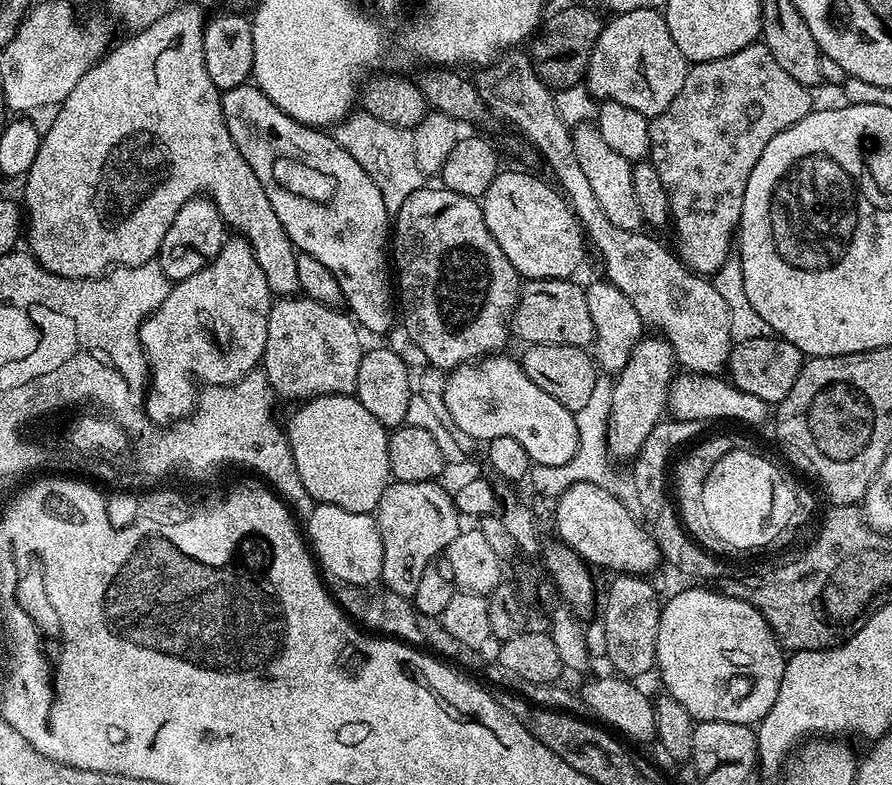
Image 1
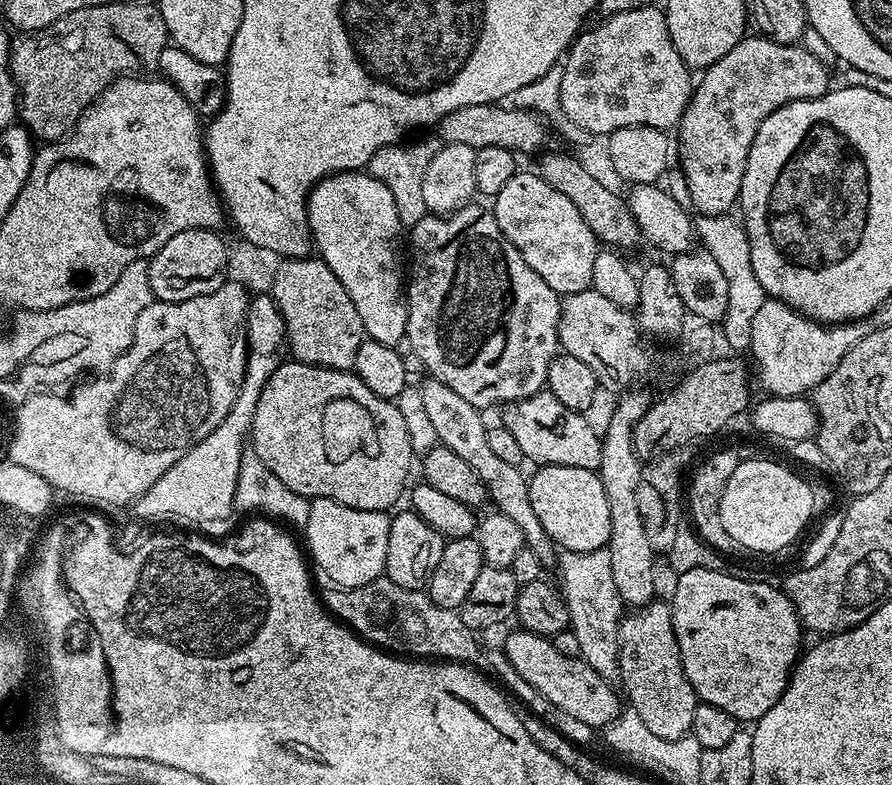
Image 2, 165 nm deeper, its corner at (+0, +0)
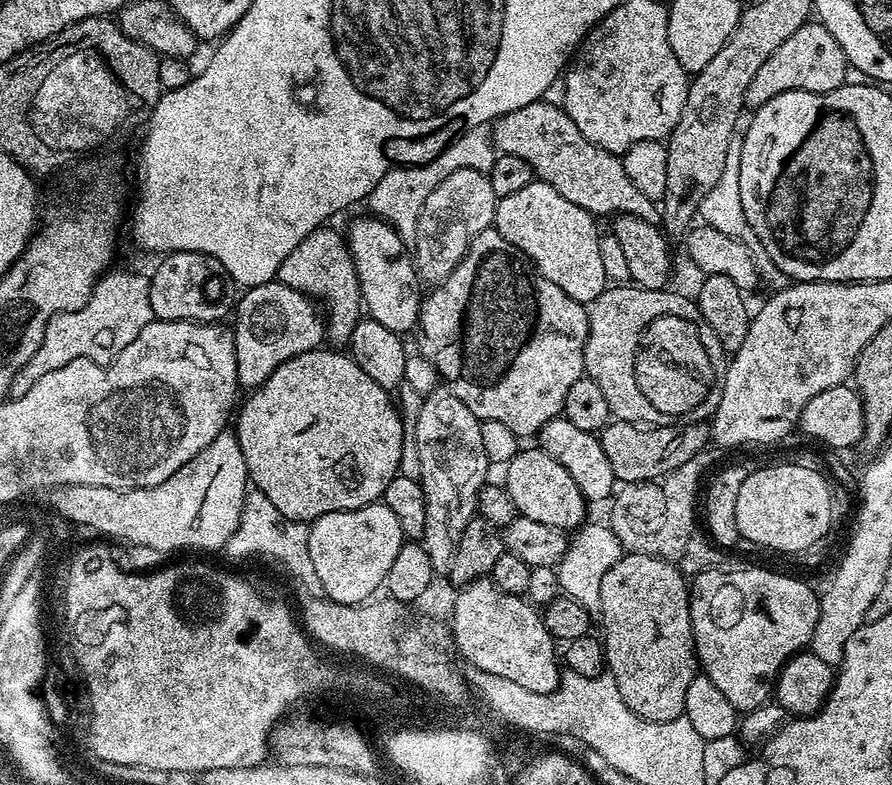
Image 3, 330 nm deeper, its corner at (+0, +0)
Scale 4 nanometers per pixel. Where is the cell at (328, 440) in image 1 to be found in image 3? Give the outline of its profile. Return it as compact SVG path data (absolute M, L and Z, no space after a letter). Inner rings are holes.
M321 346L315 348L313 352L298 354L286 362L282 362L282 366L278 366L278 370L274 370L274 374L270 374L270 378L266 378L266 382L262 382L262 386L251 389L247 393L248 401L245 404L243 401L239 405L238 415L234 420L234 431L238 438L238 446L242 446L242 458L246 458L246 470L251 487L257 492L266 494L266 498L270 498L270 502L278 509L278 514L282 514L288 520L311 522L322 514L358 510L367 504L375 504L383 497L386 486L390 486L390 482L400 471L403 422L389 389L378 386L378 382L374 382L374 378L370 378L362 371L362 366L358 366L352 361L351 355L344 353L343 356L340 352L343 351Z

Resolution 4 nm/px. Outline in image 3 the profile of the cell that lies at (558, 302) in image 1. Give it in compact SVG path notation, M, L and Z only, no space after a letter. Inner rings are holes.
M608 286L598 299L587 305L588 337L584 347L584 370L606 394L612 416L628 424L651 426L653 428L673 427L674 421L658 412L648 402L648 394L638 390L638 380L634 374L638 356L638 336L646 328L646 322L656 316L656 312L672 310L672 306L695 306L691 295L668 292L669 290L646 290L639 286Z

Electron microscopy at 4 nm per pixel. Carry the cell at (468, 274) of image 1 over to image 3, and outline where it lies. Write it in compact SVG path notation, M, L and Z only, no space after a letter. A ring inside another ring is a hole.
M495 227L479 232L470 242L470 246L458 262L458 266L454 266L454 270L448 277L441 284L435 285L429 292L432 293L428 297L425 295L420 302L419 355L424 356L433 364L439 379L473 411L480 421L502 422L504 425L510 426L510 430L514 430L516 436L527 438L527 436L535 437L542 430L542 426L546 426L546 422L557 419L563 413L564 399L570 386L574 386L574 382L578 382L578 378L585 375L584 347L588 337L588 309L585 305L570 298L570 294L566 294L558 286L554 286L554 282L550 282L550 278L533 270L526 257L514 246L510 246L510 242L506 242L506 238L502 238L502 234L498 234Z

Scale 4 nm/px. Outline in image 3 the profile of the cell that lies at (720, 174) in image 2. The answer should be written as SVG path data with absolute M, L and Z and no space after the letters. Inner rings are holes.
M809 22L798 26L762 66L758 66L758 74L754 74L754 82L750 82L750 90L746 90L745 105L755 110L770 102L770 98L778 98L778 94L787 92L829 92L841 88L848 75L850 65L842 46L819 22Z

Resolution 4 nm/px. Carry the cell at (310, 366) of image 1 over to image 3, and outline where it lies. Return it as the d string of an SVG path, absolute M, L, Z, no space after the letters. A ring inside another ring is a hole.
M321 226L306 234L306 238L302 238L302 242L286 254L286 262L282 262L278 279L280 283L298 290L303 296L311 296L322 305L329 345L347 345L354 334L354 326L362 319L362 301L356 266L347 239L341 233L339 236L332 226Z

